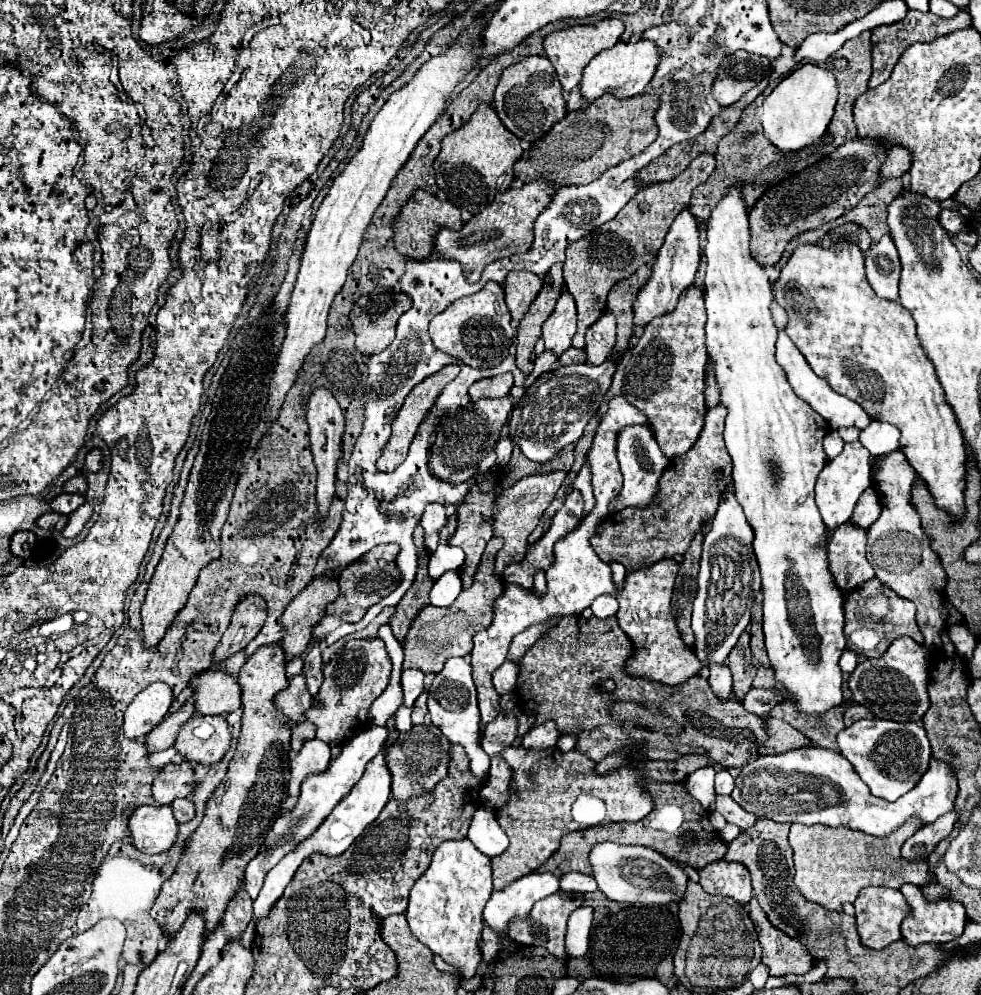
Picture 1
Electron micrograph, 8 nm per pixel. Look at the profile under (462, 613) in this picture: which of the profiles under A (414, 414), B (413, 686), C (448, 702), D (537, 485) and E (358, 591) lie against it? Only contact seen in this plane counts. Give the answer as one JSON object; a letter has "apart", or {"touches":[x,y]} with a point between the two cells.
{"A":"apart","B":{"touches":[416,669]},"C":{"touches":[450,658]},"D":{"touches":[496,554]},"E":"apart"}

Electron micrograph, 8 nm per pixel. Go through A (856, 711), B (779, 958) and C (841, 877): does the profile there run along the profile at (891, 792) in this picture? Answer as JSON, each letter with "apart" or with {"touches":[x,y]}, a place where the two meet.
{"A":{"touches":[859,719]},"B":"apart","C":"apart"}

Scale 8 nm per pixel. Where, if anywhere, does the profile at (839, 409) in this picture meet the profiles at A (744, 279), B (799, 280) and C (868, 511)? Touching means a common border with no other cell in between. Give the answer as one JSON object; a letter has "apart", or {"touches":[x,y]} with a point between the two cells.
{"A":{"touches":[793,388]},"B":{"touches":[824,378]},"C":"apart"}

